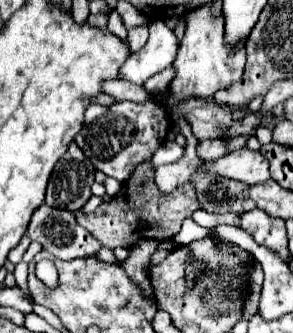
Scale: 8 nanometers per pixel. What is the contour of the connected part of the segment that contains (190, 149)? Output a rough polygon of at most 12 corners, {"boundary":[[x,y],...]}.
{"boundary":[[185,120],[177,130],[187,138],[179,162],[155,168],[161,194],[171,194],[193,176],[201,162],[197,140]]}

